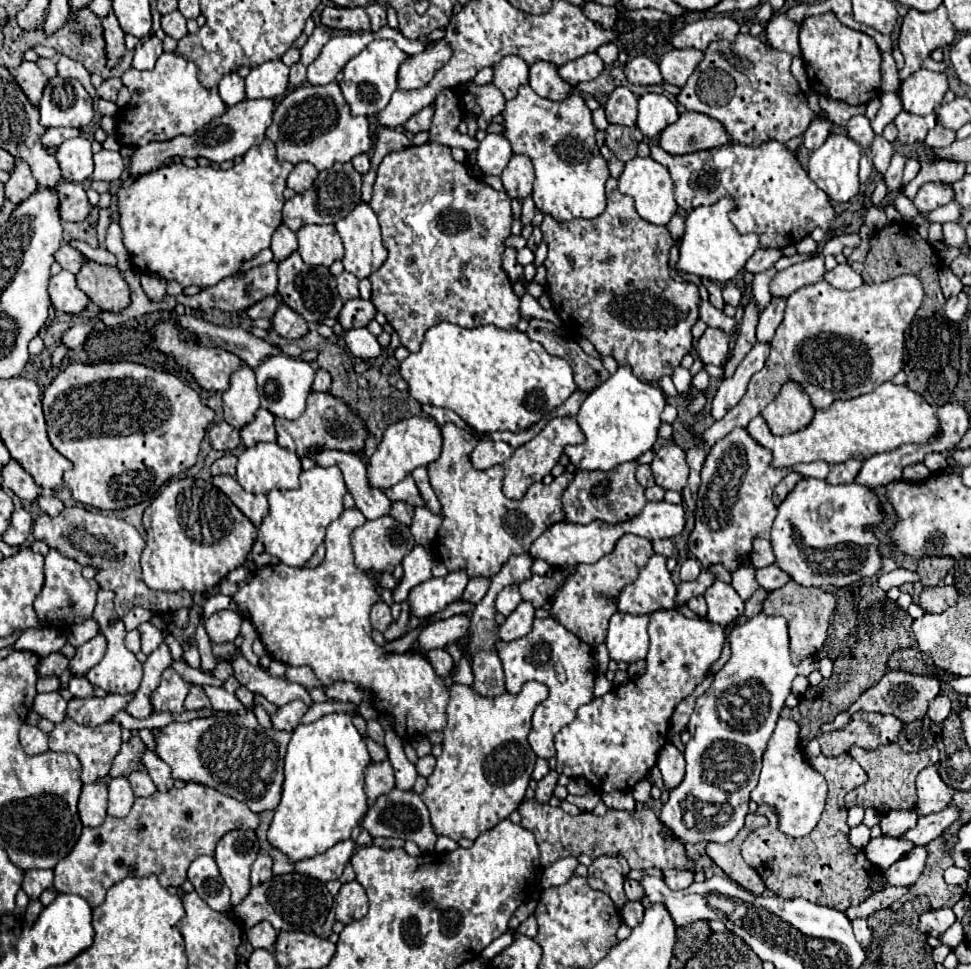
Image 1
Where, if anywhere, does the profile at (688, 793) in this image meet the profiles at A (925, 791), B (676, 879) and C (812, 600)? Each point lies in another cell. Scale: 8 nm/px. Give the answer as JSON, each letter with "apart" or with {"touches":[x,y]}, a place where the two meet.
{"A":"apart","B":"apart","C":{"touches":[788,637]}}

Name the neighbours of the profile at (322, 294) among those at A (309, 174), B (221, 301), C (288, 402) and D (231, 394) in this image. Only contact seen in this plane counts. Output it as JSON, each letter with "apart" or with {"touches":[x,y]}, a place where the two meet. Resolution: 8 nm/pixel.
{"A":"apart","B":{"touches":[277,279]},"C":"apart","D":"apart"}

